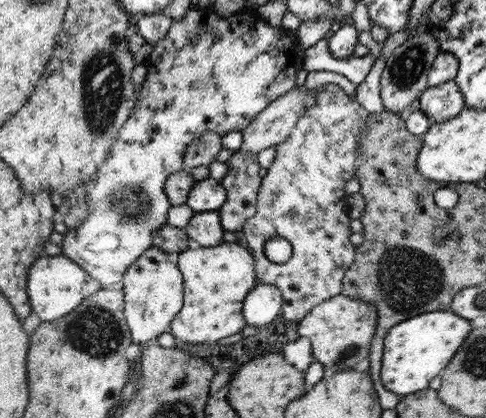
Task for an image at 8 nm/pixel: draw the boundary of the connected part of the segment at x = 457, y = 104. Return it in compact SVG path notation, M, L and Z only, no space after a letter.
M454 80L428 87L420 94L420 109L432 123L441 123L455 117L465 108L465 100Z

